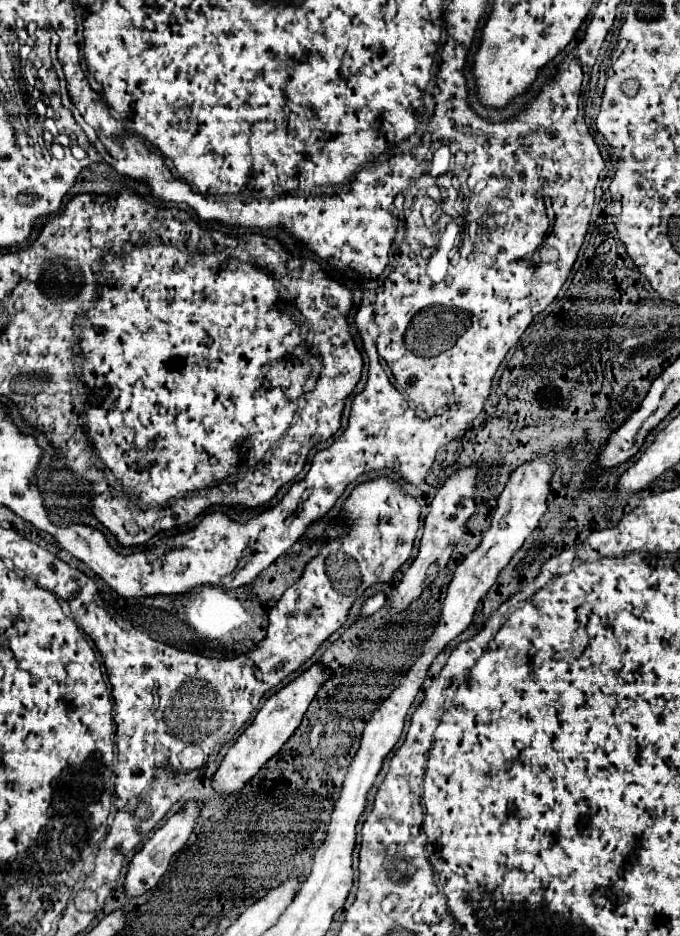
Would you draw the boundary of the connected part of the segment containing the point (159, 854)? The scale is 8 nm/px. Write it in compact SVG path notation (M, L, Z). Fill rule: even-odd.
M187 801L175 815L171 815L163 827L159 827L151 839L143 845L143 849L133 857L133 861L129 863L129 871L127 871L127 877L125 877L125 891L127 891L127 897L139 897L143 895L145 891L153 889L157 885L157 881L165 875L165 871L169 869L169 861L171 857L181 851L181 847L187 843L189 835L193 833L199 817L201 817L201 811L203 811L205 803L203 801Z

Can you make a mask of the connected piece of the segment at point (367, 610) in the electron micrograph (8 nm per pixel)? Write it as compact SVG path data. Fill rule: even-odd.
M377 591L375 595L371 595L361 607L361 619L365 619L365 617L373 615L375 611L379 611L385 605L385 601L387 601L387 595L383 591Z

